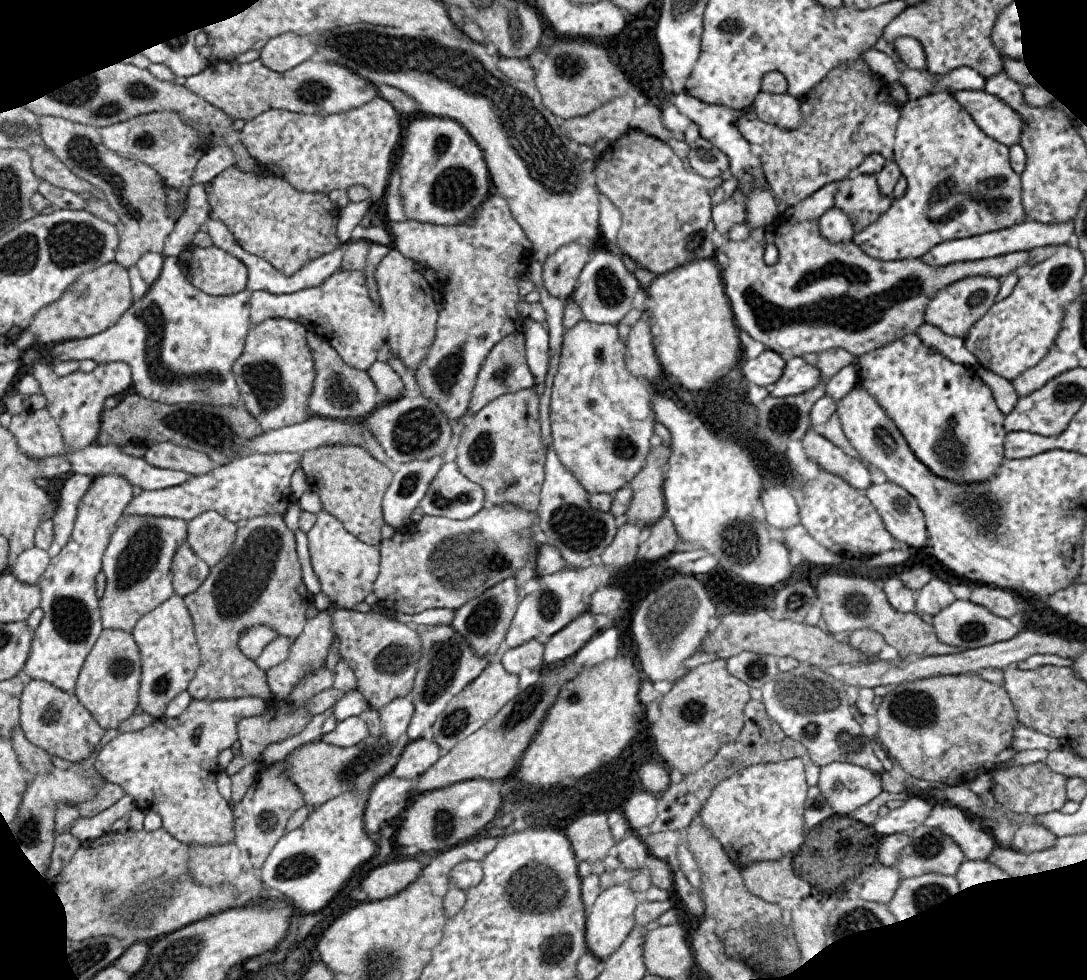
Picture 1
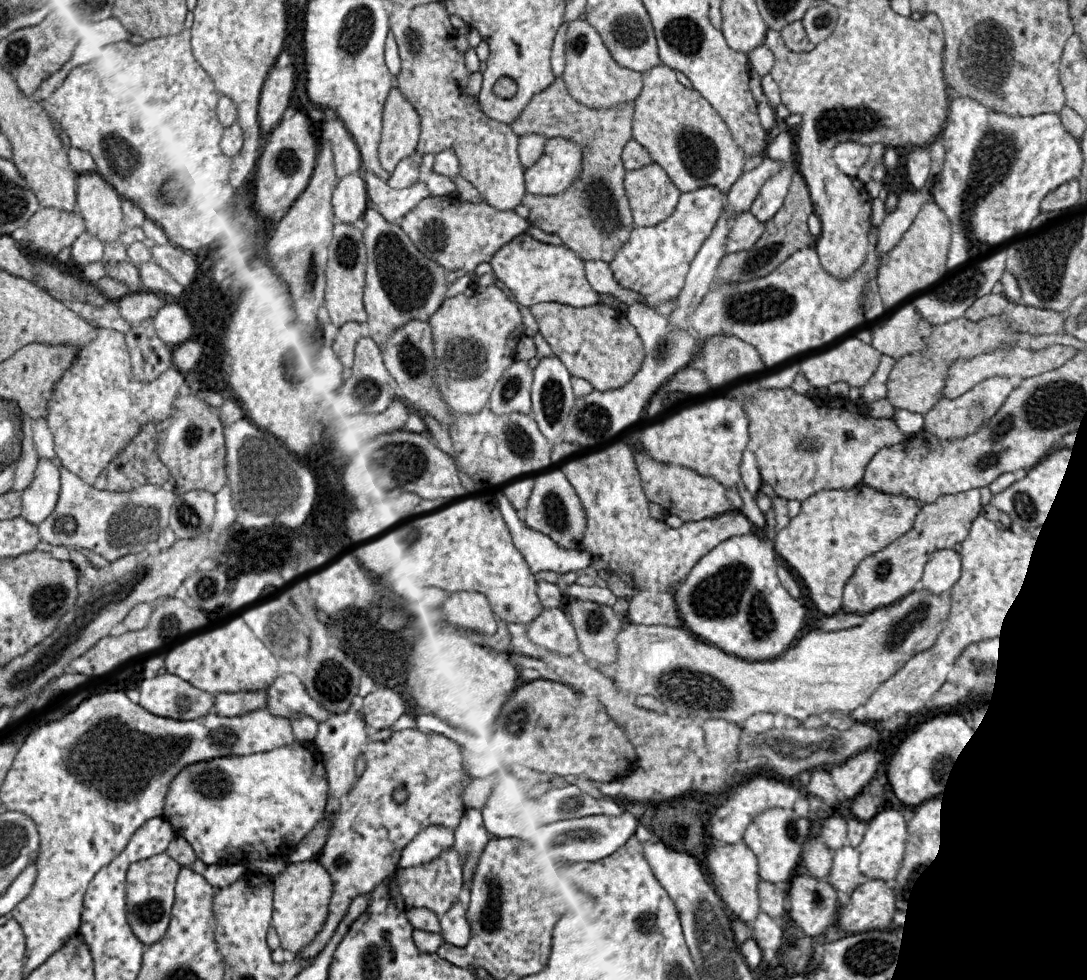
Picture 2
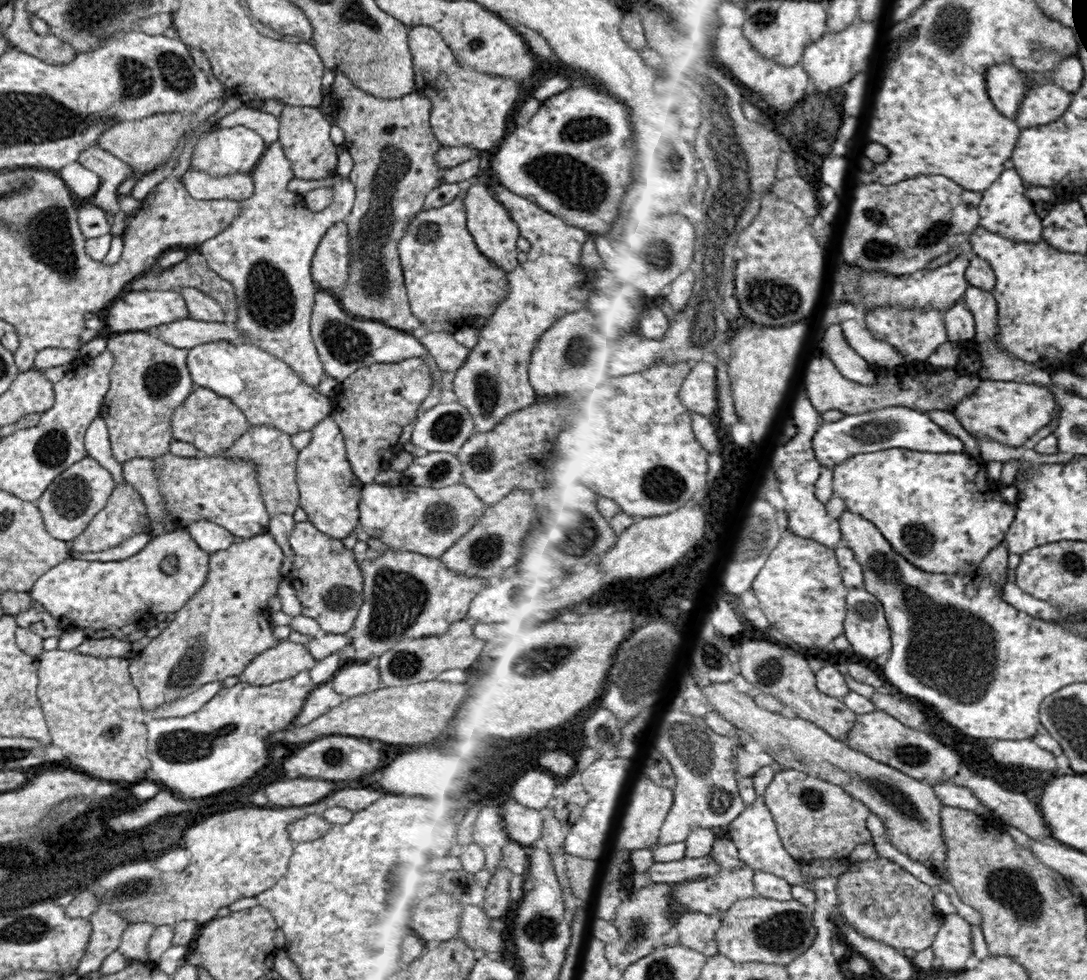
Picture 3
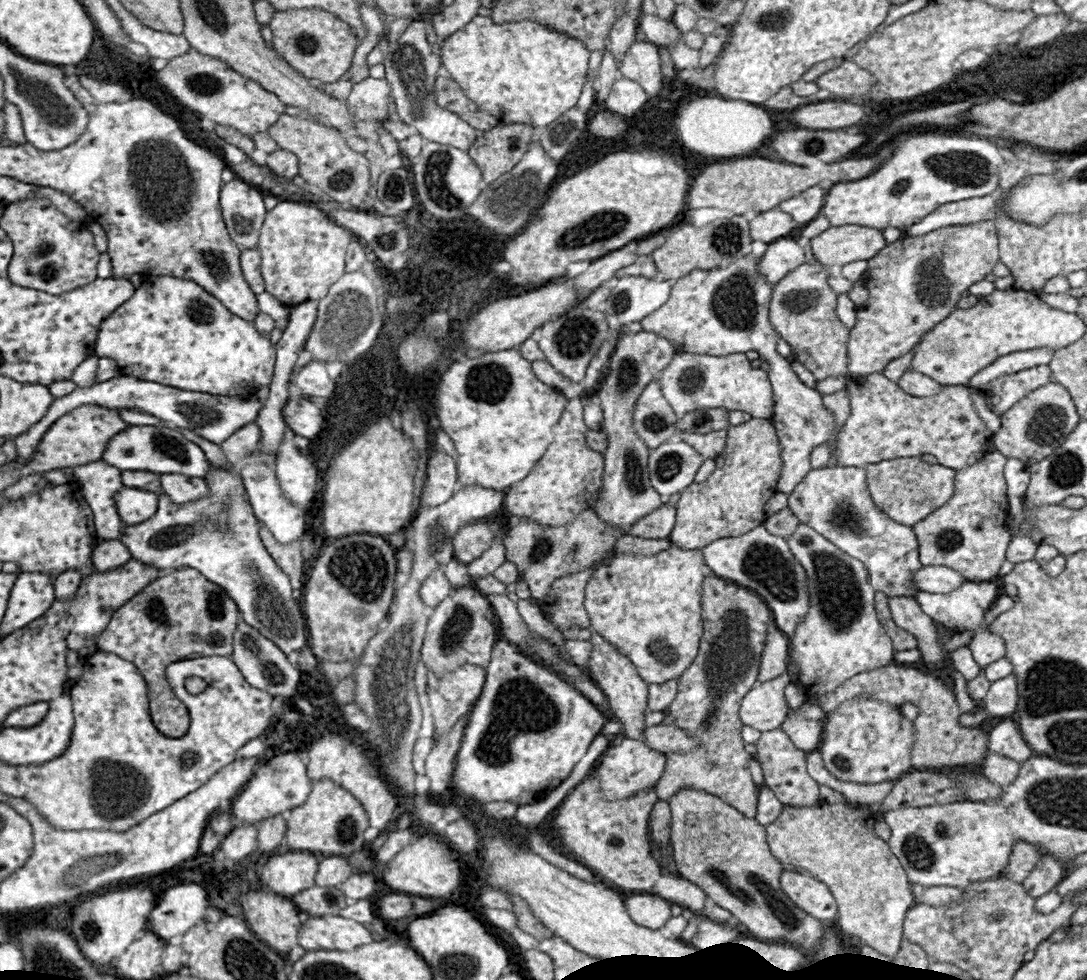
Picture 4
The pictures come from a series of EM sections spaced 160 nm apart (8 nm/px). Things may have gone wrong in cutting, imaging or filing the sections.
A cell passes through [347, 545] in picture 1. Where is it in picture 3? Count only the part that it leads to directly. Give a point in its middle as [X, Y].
[329, 492]

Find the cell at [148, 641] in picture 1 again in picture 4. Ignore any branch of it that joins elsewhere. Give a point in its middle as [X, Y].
[1001, 394]

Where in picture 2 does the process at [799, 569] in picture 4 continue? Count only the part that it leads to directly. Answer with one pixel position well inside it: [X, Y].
[595, 421]

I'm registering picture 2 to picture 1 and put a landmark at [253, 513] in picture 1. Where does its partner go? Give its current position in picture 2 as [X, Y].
[639, 252]

